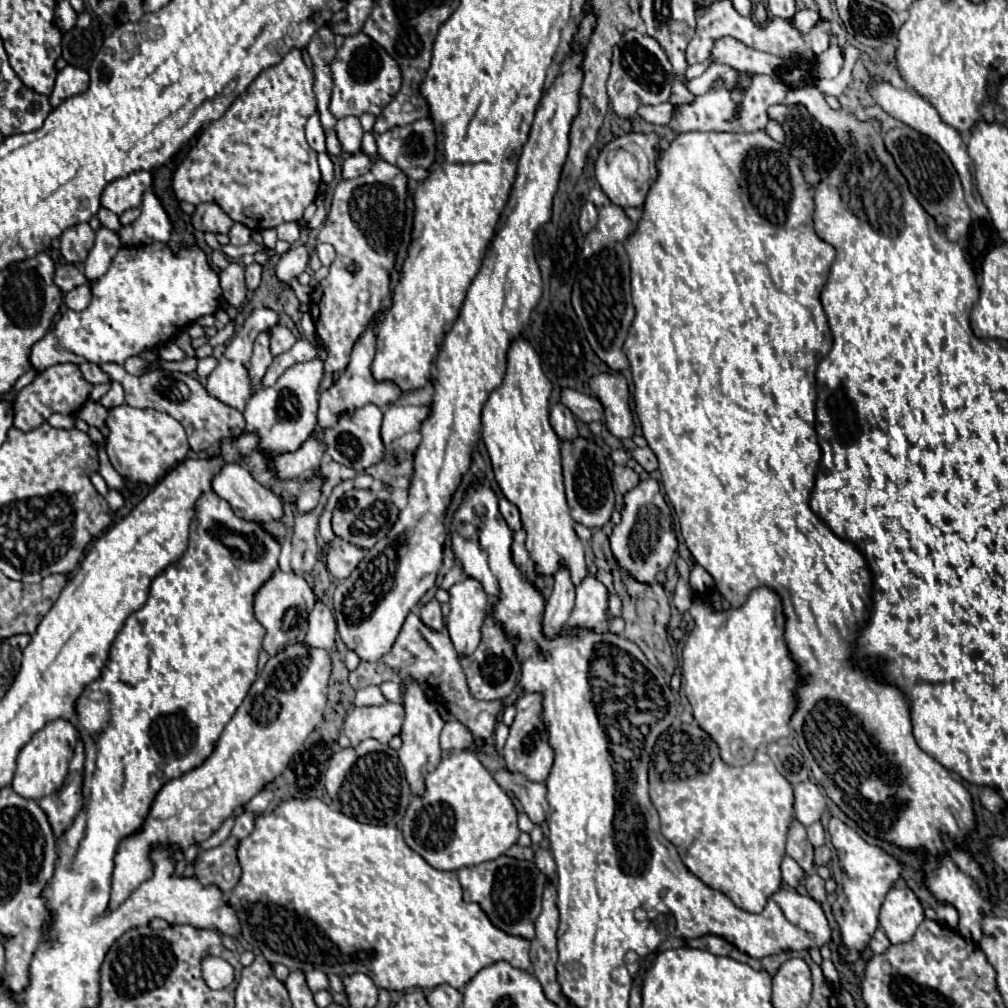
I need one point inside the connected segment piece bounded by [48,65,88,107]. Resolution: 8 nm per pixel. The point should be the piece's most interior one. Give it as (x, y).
(71, 81)

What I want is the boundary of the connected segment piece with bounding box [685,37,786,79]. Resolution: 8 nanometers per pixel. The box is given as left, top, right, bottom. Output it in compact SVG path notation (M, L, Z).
M724 37L720 41L716 41L714 49L712 49L712 57L705 61L701 67L690 67L687 69L685 77L694 79L703 74L712 63L726 63L738 71L748 71L748 73L766 73L772 75L776 73L778 67L782 67L786 63L786 59L774 57L770 53L762 53L756 49L746 47L744 43L732 39L732 37Z

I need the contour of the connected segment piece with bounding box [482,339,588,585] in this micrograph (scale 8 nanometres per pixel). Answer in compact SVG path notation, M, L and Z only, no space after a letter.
M516 339L508 351L508 369L506 369L504 383L490 393L482 409L482 441L490 455L494 479L500 491L510 503L514 503L520 509L522 527L526 531L526 549L530 553L530 559L534 561L536 573L550 577L556 575L560 569L568 569L572 583L580 585L588 573L584 563L584 545L574 533L574 519L570 517L570 509L566 505L562 467L560 467L560 439L548 421L550 393L552 393L552 383L544 375L536 351L526 339Z

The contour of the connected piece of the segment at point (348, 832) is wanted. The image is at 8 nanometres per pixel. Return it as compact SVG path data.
M286 799L280 801L274 811L270 813L258 813L254 817L254 831L238 841L236 847L238 863L242 867L242 875L238 885L234 887L232 895L228 897L228 905L236 909L238 921L242 925L242 937L252 943L252 947L258 947L262 955L274 965L282 963L290 971L324 971L326 975L334 973L340 977L348 977L354 973L364 973L372 977L376 987L388 989L388 991L406 991L410 987L420 987L420 989L434 989L442 983L448 983L456 989L462 989L482 967L488 967L496 961L508 961L510 965L518 969L530 969L530 941L528 939L518 939L514 935L506 935L504 931L498 931L488 919L486 913L476 905L476 903L464 903L462 901L462 887L458 883L458 877L454 871L440 871L428 865L414 849L410 849L402 837L402 831L396 827L386 827L386 825L362 825L352 817L346 817L340 811L330 809L322 799Z

